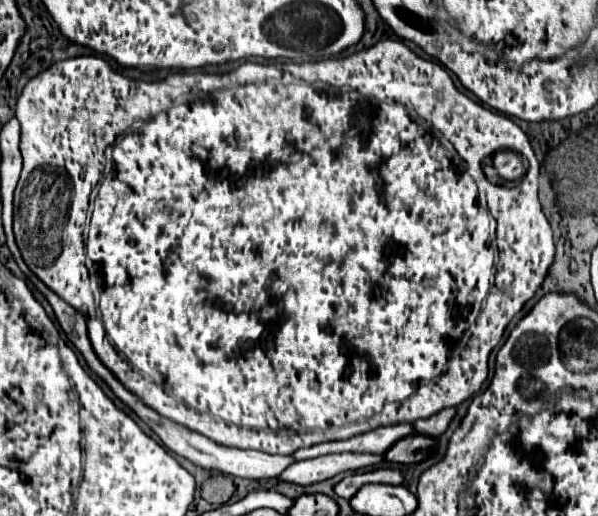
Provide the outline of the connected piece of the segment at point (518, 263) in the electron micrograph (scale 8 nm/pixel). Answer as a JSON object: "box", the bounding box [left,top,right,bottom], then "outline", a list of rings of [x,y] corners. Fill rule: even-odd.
{"box":[16,39,554,455],"outline":[[[388,39],[344,59],[324,59],[300,65],[288,62],[288,65],[280,64],[280,67],[276,63],[265,66],[245,60],[236,71],[226,75],[202,71],[172,73],[166,81],[158,83],[132,81],[114,71],[102,57],[96,55],[74,57],[54,63],[50,69],[28,81],[18,99],[16,117],[22,125],[20,149],[24,157],[18,187],[26,187],[26,179],[30,179],[30,171],[34,171],[34,167],[62,167],[62,171],[70,175],[70,183],[74,183],[74,207],[70,207],[70,223],[62,227],[58,255],[54,255],[52,263],[50,255],[46,255],[46,263],[42,263],[42,255],[34,251],[34,239],[16,239],[16,243],[22,243],[20,251],[24,263],[46,287],[54,289],[56,295],[84,315],[94,353],[130,393],[138,395],[138,399],[142,399],[142,403],[158,415],[190,431],[198,431],[218,445],[290,455],[302,447],[348,439],[382,425],[396,425],[400,421],[414,423],[446,407],[460,405],[468,397],[480,393],[484,381],[488,379],[490,351],[500,343],[512,317],[544,283],[554,261],[554,237],[538,201],[538,179],[534,179],[536,155],[524,131],[506,115],[498,115],[468,99],[454,87],[452,77],[438,63],[418,57],[402,41]],[[284,75],[292,77],[288,85],[278,83]],[[136,121],[144,123],[138,127],[142,137],[134,137],[128,131]],[[110,143],[114,143],[112,171],[110,177],[102,181],[94,199],[88,243],[84,247],[84,223],[90,193],[102,177],[102,165],[106,163],[104,151]],[[498,149],[512,149],[530,163],[526,175],[514,183],[514,187],[492,185],[482,171],[482,161],[492,157]],[[478,189],[486,193],[486,199],[478,199]],[[494,219],[498,223],[496,239]],[[86,255],[100,269],[102,321],[99,321],[98,306],[88,287]],[[482,311],[484,321],[478,321]]]}

